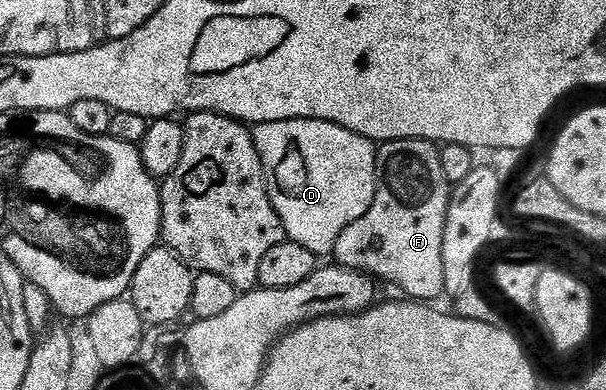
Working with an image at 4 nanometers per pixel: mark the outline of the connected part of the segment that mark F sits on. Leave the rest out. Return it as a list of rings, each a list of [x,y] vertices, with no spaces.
[[[420,138],[386,140],[377,147],[378,187],[372,208],[340,234],[334,245],[333,261],[346,270],[368,274],[379,283],[391,282],[410,300],[430,304],[446,294],[444,280],[444,228],[452,193],[451,179],[441,164],[439,147]]]

